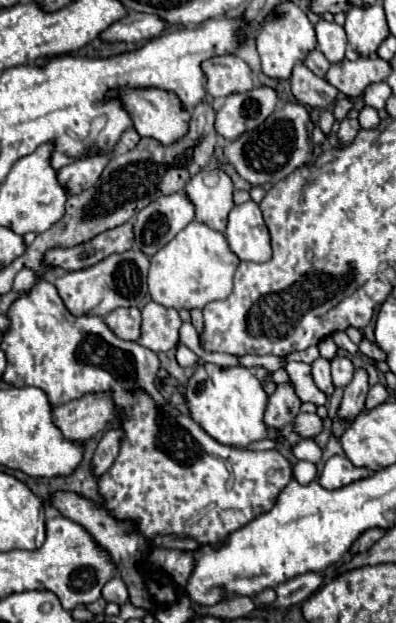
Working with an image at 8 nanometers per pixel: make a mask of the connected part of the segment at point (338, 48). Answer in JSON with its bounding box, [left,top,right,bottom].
[315,20,347,64]

